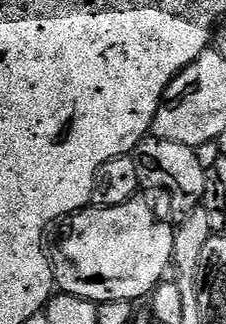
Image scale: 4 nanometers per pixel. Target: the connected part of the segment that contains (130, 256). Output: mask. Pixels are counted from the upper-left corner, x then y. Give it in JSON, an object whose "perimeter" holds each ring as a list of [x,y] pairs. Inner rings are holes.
{"perimeter":[[[142,200],[120,203],[116,207],[87,207],[69,218],[70,234],[66,241],[59,243],[55,253],[49,254],[55,284],[61,292],[86,298],[98,305],[112,299],[137,302],[147,298],[155,286],[162,283],[174,260],[175,230],[158,221],[153,207]]]}

